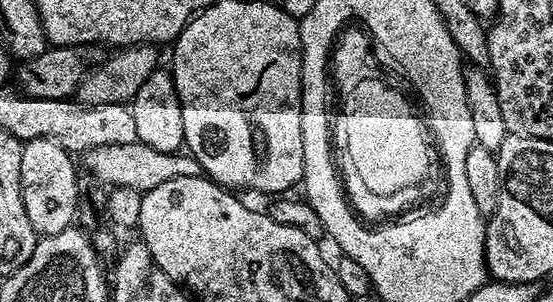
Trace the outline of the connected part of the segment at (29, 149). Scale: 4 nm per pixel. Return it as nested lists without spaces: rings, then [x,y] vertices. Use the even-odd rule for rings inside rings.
[[[35,138],[24,141],[19,162],[19,178],[23,190],[23,210],[27,210],[27,218],[37,232],[38,237],[59,234],[74,223],[77,214],[77,177],[79,168],[73,165],[74,157],[58,140],[51,138]]]

